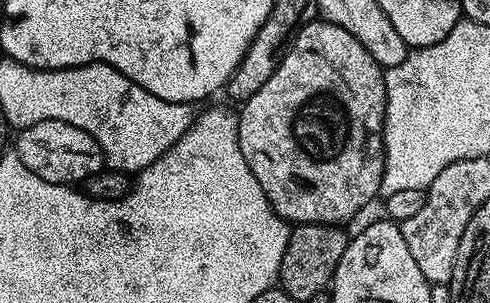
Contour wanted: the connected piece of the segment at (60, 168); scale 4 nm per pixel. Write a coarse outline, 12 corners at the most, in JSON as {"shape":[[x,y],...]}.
{"shape":[[41,121],[17,136],[40,179],[74,187],[104,168],[88,131]]}

